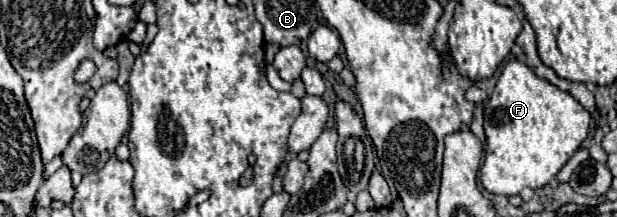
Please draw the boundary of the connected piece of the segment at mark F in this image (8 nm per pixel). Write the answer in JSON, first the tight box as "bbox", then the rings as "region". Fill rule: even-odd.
{"bbox":[481,60,591,196],"region":[[[511,60],[503,68],[501,78],[489,97],[487,107],[484,118],[487,148],[485,148],[485,162],[481,168],[481,184],[491,194],[513,196],[525,188],[539,190],[547,186],[567,164],[567,160],[577,152],[577,148],[589,134],[591,114],[569,92],[561,92],[557,86],[549,84],[547,80],[537,78],[535,72],[521,60]]]}

